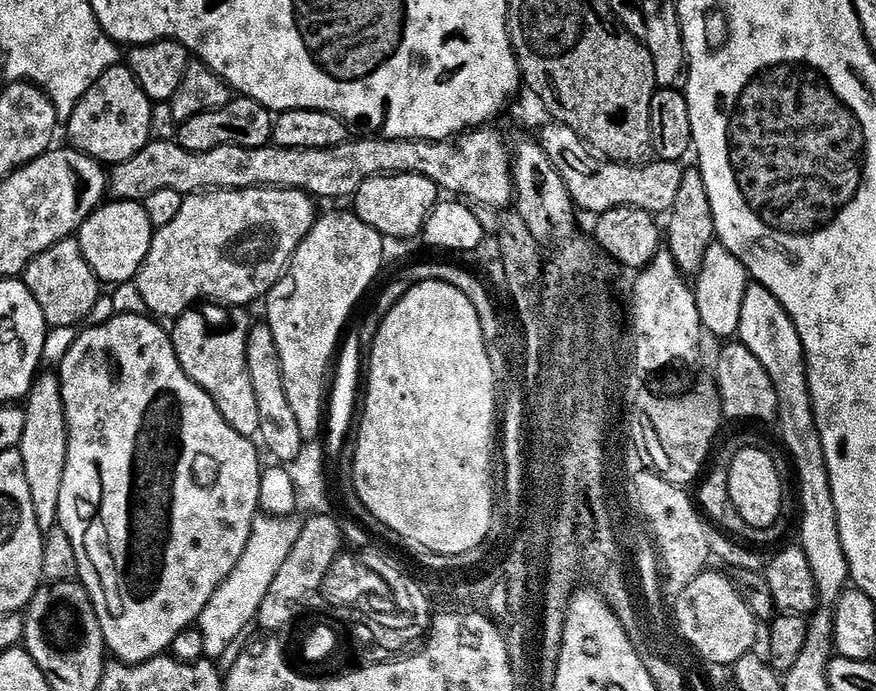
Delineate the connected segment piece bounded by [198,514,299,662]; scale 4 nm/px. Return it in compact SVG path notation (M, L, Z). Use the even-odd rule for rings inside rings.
M267 514L257 515L256 521L252 524L250 542L240 559L240 564L234 570L230 570L230 574L220 583L218 590L214 590L210 602L200 615L198 631L202 636L204 656L208 660L219 661L219 656L226 655L228 647L247 630L248 623L253 623L257 619L262 598L266 598L266 590L270 590L270 582L278 578L278 570L282 570L282 562L286 562L299 532L297 525L288 523L292 522L284 518L273 519ZM259 540L264 543L260 548L264 556L252 557Z

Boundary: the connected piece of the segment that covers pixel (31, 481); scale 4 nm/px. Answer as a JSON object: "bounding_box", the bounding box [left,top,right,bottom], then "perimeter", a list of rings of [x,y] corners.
{"bounding_box":[18,374,68,533],"perimeter":[[[56,374],[41,375],[26,397],[25,429],[18,451],[22,458],[22,466],[26,470],[30,498],[34,501],[34,514],[38,518],[38,526],[45,533],[57,527],[60,518],[58,498],[62,498],[62,474],[66,474],[67,449],[68,427],[62,402],[60,377]]]}

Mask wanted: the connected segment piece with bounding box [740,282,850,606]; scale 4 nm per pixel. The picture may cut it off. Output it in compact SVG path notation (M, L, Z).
M749 283L743 299L741 314L743 323L762 322L766 332L743 331L741 343L762 362L762 368L770 374L770 380L778 398L778 425L780 436L796 463L796 476L800 479L800 539L798 545L809 559L819 599L829 606L835 605L841 592L849 587L848 559L842 550L842 538L838 530L838 510L834 510L834 494L830 490L830 474L826 466L826 454L822 450L822 438L818 434L816 415L812 409L812 395L808 389L808 363L804 347L793 319L770 290L761 284Z

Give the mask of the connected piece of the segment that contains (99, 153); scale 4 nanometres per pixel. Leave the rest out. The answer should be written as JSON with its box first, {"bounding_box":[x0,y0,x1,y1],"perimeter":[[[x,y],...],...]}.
{"bounding_box":[67,66,154,166],"perimeter":[[[117,66],[106,70],[98,82],[80,99],[78,119],[71,125],[67,143],[84,156],[99,160],[105,166],[115,166],[129,160],[153,139],[152,108],[154,102],[136,78],[131,67]]]}

